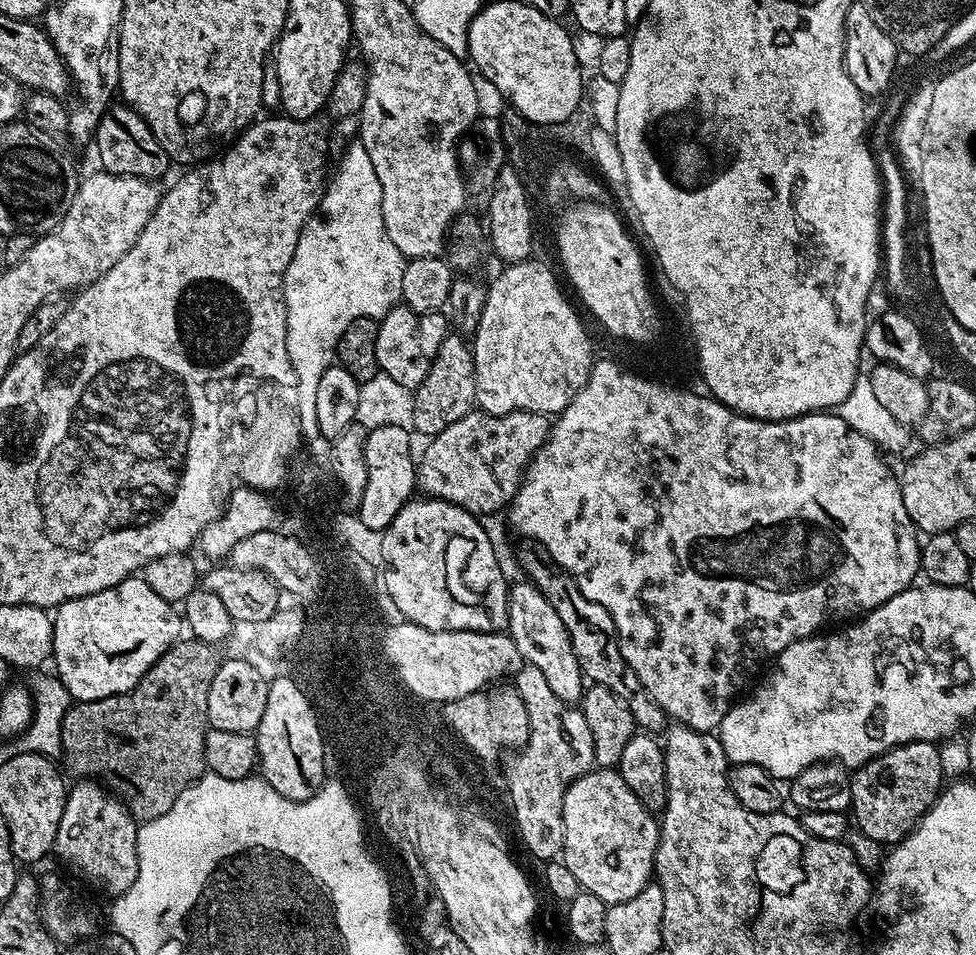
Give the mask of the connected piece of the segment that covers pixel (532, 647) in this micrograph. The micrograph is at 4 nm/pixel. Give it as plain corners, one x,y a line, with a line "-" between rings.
531,582
523,583
513,583
508,590
507,635
511,636
514,646
518,646
521,661
530,666
538,666
538,671
546,678
550,690
554,690
554,694
558,694
558,698
567,704
576,704
583,697
586,677
578,666
578,658
574,658
570,634
566,634
566,626
562,626
558,610
546,602
542,590
538,590

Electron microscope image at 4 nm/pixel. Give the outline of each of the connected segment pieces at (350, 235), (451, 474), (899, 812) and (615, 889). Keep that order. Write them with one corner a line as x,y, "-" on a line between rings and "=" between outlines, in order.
352,142
352,145
344,152
344,157
340,160
340,165
336,168
336,177
331,177
326,191
320,198
320,207
316,209
314,215
308,219
308,225
302,230
298,238
298,246
294,246
294,258
290,258
290,266
286,266
284,275
284,301
286,302
286,350
290,354
290,362
294,366
296,375
296,391
294,393
294,402
297,409
308,408
314,410
318,406
318,382
322,374
326,374
328,368
333,367
336,360
336,347
342,338
342,333
354,318
368,316
371,320
381,321
391,308
397,307
402,300
402,274
406,257
400,253
398,246
390,242
386,226
382,222
382,185
378,183
378,174
374,174
374,162
370,162
370,154
358,142
=
473,410
468,412
462,418
458,418
458,422
453,422
450,426
446,426
446,430
442,430
442,434
431,437
427,441
428,444
424,448
424,453
419,453
418,459
415,461
414,467
416,470
416,488
419,489
425,497
433,500
445,500
450,502
454,506
458,506
462,510
472,513
477,518
485,518
491,512
507,509
508,505
512,503
514,494
520,489
520,482
524,478
524,469
528,467
529,462
532,460
532,456
543,446
548,437
548,430
550,427
550,420
543,412
511,412
510,414
502,414
501,416
495,416
489,412
482,412
479,410
=
915,740
889,748
855,769
851,778
851,819
860,834
883,846
898,844
912,833
916,824
928,812
928,807
940,795
946,780
939,747
931,740
=
597,767
575,780
570,790
566,790
562,822
566,826
562,861
574,874
581,889
594,894
594,898
602,898
607,905
626,902
626,898
634,898
634,894
641,892
653,879
660,826
657,817
642,806
642,802
638,802
634,790
622,782
619,771

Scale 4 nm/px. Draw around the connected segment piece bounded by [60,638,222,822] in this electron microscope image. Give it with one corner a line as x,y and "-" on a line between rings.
181,638
164,651
162,658
158,658
150,670
146,670
134,690
101,700
73,703
64,715
60,731
63,767
68,767
76,778
91,778
99,782
128,808
137,822
166,814
170,806
174,806
178,794
206,772
203,756
203,740
209,730
206,698
210,695
210,682
214,682
214,674
218,674
222,663
216,652
213,645
204,644
201,640

